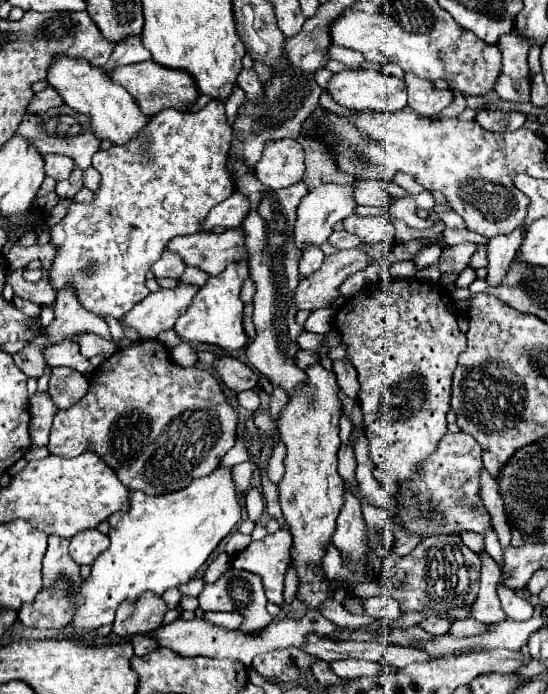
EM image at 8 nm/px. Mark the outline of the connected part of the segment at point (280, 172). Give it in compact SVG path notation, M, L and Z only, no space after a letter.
M295 139L267 141L261 159L255 163L257 179L271 189L283 189L303 179L303 149Z

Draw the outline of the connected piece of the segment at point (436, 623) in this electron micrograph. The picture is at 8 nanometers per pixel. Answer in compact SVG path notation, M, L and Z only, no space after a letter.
M431 615L431 617L423 619L419 625L421 625L427 633L431 633L431 635L445 635L445 633L449 631L451 623L453 623L453 621L447 619L447 617L435 617L435 615Z

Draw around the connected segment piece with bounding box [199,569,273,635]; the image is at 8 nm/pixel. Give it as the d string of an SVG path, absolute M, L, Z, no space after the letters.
M231 569L227 573L223 573L221 579L217 579L211 585L205 585L201 595L199 595L199 607L203 611L239 613L243 617L243 623L237 627L237 631L243 631L247 635L263 631L269 623L273 623L273 617L269 615L265 605L267 605L267 597L265 597L265 591L263 591L261 577L255 575L255 573L249 573L249 571L239 571L239 569Z

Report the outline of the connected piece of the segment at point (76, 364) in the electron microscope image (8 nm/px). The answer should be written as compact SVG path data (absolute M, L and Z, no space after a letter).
M75 341L53 345L45 351L45 361L49 367L71 367L79 373L91 373L91 363L79 353L79 347Z

